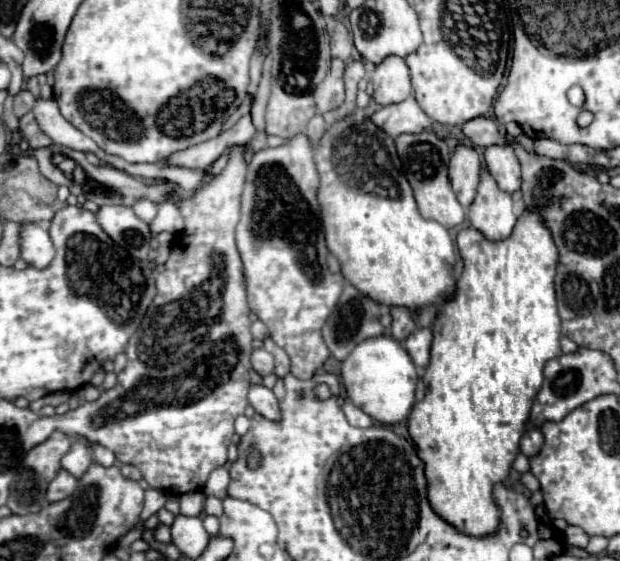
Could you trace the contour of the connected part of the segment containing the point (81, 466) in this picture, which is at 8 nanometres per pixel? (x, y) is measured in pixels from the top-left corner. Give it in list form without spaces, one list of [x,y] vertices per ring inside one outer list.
[[[75,441],[73,445],[71,445],[71,449],[63,455],[63,461],[61,461],[61,467],[65,469],[65,471],[69,471],[73,477],[81,477],[87,469],[89,469],[89,465],[93,463],[93,455],[91,455],[91,449],[89,447],[85,447],[83,443],[79,443],[79,441]]]

